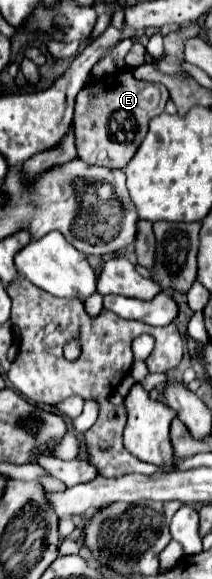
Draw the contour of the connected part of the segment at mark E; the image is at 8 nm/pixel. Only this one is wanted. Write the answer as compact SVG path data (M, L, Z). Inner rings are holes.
M122 68L112 76L90 80L76 98L74 136L78 158L86 164L124 168L142 144L152 116L164 112L166 100L168 90L164 84L138 80L130 68Z

